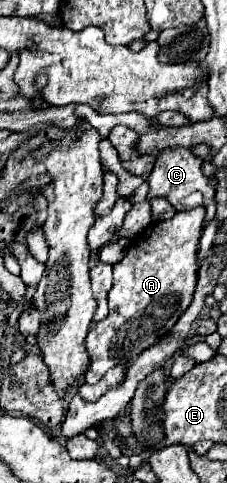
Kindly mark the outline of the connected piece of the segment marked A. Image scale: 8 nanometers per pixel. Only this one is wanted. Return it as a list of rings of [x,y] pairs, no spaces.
[[[205,207],[177,211],[173,219],[157,221],[139,233],[131,241],[123,261],[113,265],[115,281],[109,291],[109,315],[105,321],[97,323],[85,339],[91,359],[85,383],[97,383],[113,365],[127,363],[149,349],[171,331],[181,313],[189,307],[197,283],[197,251],[203,223]]]

